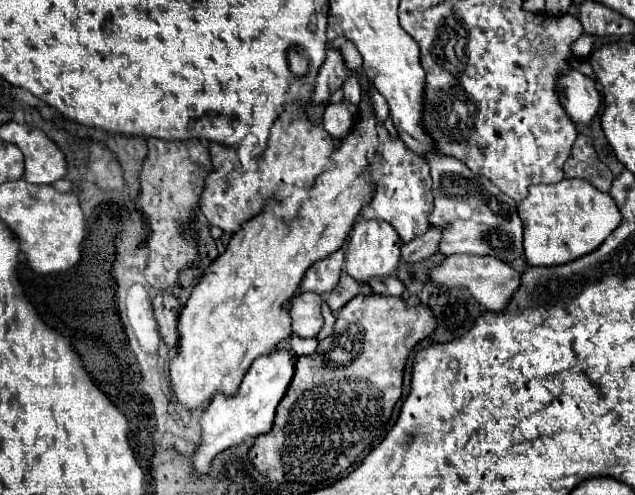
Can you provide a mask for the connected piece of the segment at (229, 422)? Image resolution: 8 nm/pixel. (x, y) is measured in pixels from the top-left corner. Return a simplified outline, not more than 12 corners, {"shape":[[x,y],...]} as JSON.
{"shape":[[296,356],[256,358],[238,394],[216,394],[202,414],[192,466],[272,428]]}

